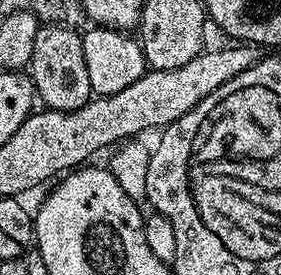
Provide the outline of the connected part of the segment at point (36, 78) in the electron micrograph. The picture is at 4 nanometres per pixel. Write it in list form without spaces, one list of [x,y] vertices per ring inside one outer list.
[[[40,24],[37,39],[33,39],[33,59],[29,66],[29,76],[35,85],[36,98],[49,109],[77,111],[77,107],[85,107],[85,103],[93,96],[89,83],[89,71],[85,68],[83,38],[69,25]]]

